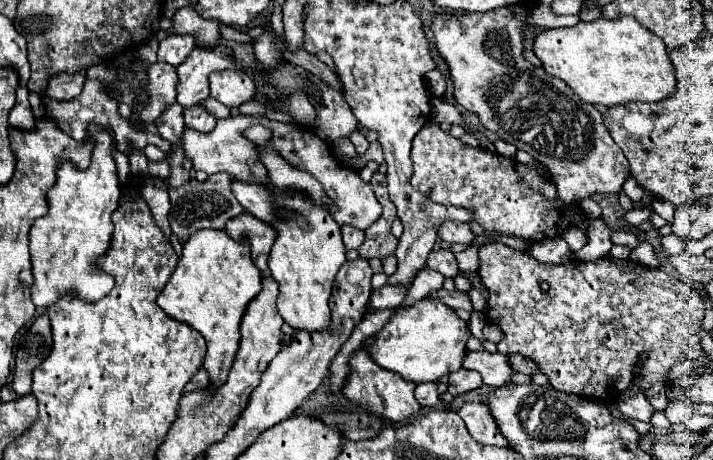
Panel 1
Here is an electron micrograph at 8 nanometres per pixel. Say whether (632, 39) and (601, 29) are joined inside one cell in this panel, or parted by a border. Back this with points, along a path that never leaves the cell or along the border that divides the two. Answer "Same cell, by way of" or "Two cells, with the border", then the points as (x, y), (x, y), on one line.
Same cell, by way of (617, 45)

